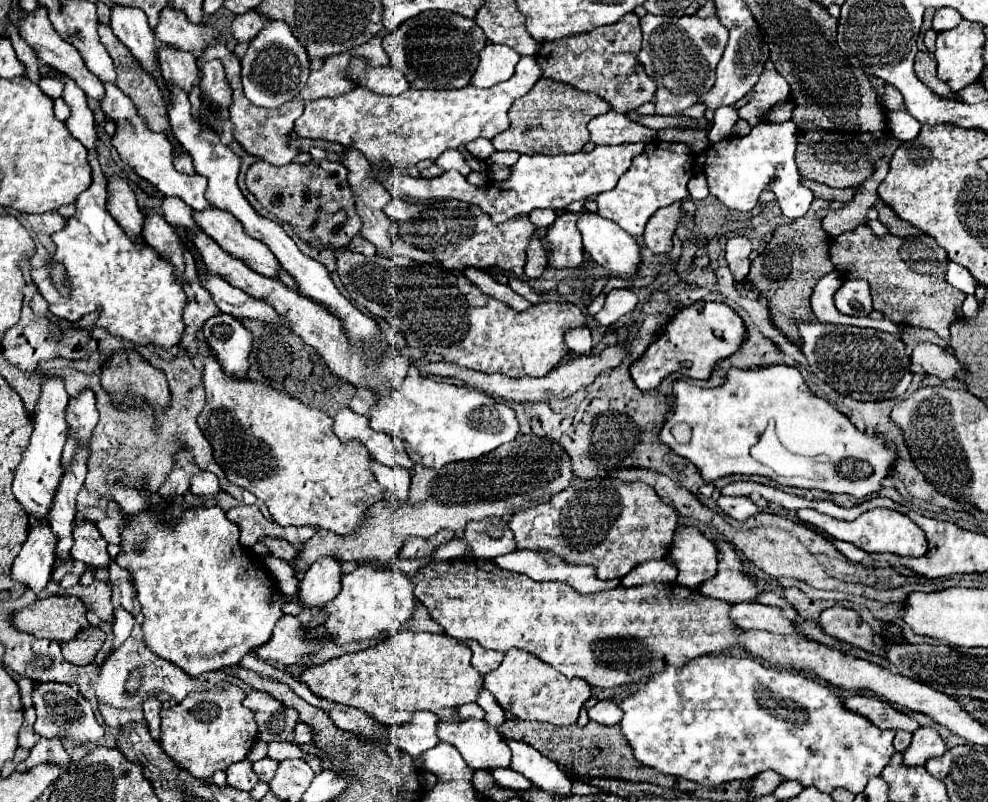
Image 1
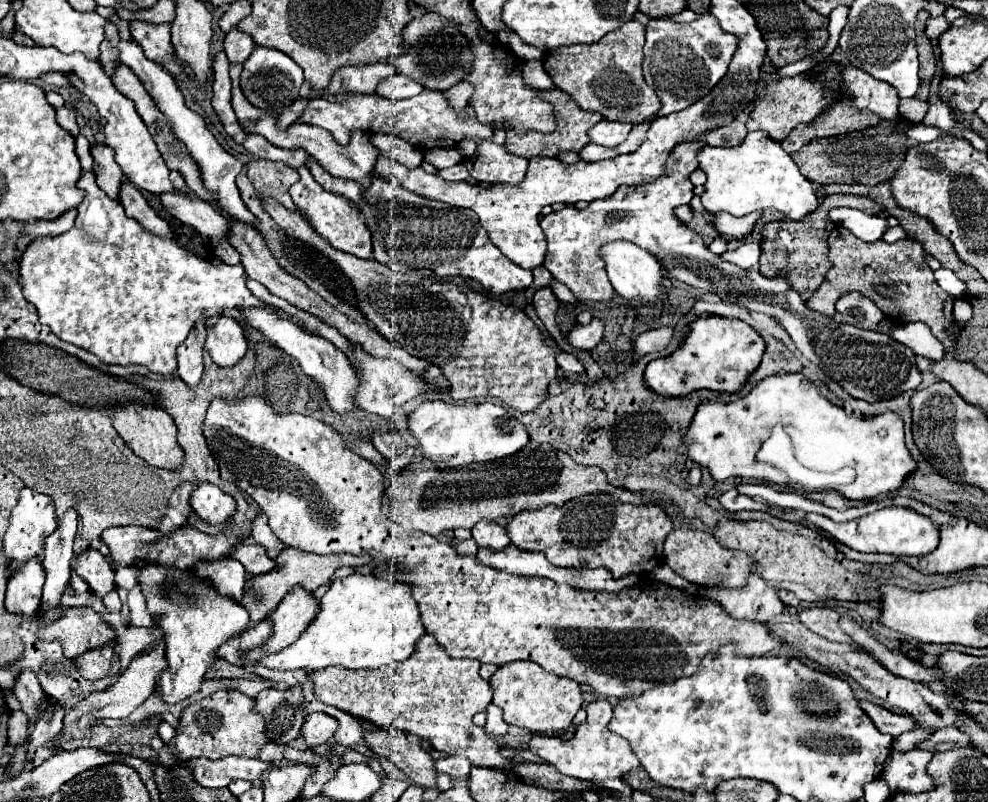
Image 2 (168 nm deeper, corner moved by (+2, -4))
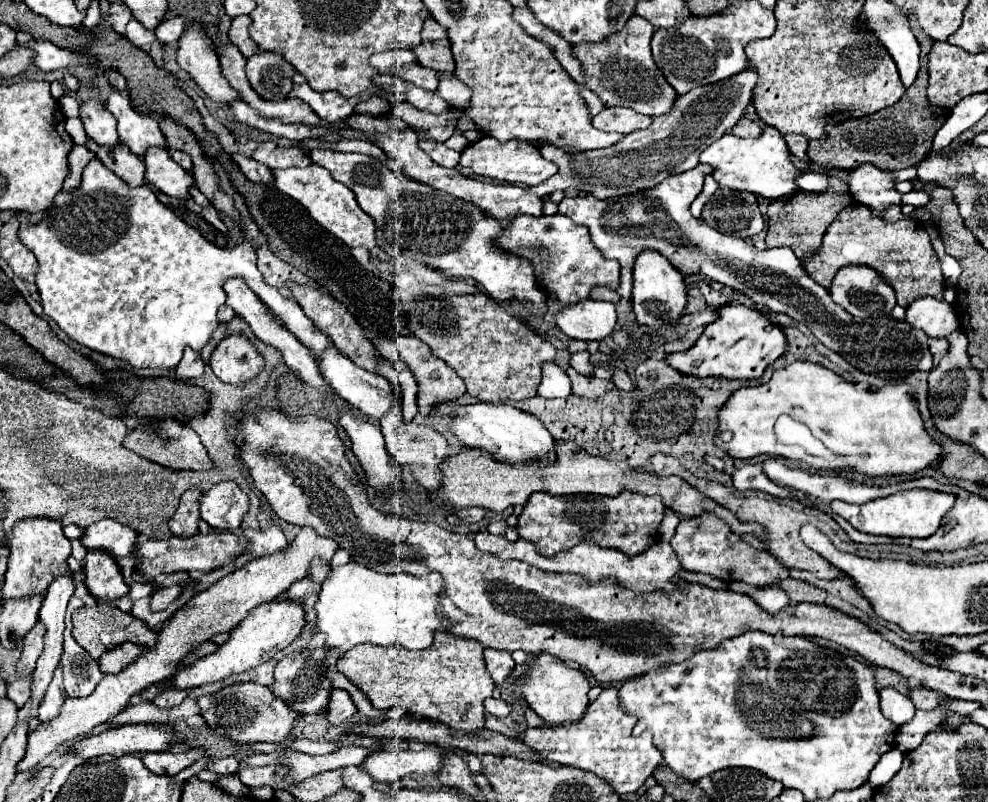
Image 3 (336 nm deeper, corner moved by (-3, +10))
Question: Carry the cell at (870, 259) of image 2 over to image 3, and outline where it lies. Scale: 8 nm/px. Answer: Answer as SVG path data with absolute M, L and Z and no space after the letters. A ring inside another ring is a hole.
M864 204L846 206L838 218L828 226L822 248L816 256L804 264L808 276L830 290L834 274L844 266L868 266L874 268L896 292L896 300L900 306L908 306L918 298L932 296L936 300L944 300L944 276L940 270L940 262L936 252L932 250L930 238L922 224L904 218L892 224L882 222L876 214L872 214Z

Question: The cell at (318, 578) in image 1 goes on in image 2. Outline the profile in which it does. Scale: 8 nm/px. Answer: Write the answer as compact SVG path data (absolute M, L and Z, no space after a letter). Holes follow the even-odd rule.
M295 586L269 616L273 624L271 638L267 638L259 650L241 652L241 658L245 662L257 662L261 660L261 656L275 654L283 646L293 644L301 636L301 632L313 622L317 612L319 612L319 606L313 594Z

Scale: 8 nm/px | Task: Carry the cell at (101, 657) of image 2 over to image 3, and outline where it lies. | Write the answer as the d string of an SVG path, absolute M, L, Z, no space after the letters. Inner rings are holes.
M124 642L124 644L118 644L116 648L110 648L108 652L104 652L98 658L98 664L104 674L116 674L124 666L128 666L132 660L136 660L140 654L142 654L142 648L138 644Z

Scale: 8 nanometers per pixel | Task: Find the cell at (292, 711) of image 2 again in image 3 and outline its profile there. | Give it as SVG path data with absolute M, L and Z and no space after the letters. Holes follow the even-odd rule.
M318 648L312 652L298 652L288 658L282 658L280 664L276 666L274 672L274 684L272 684L272 694L276 698L282 698L286 706L302 716L306 714L318 714L322 708L328 704L328 692L330 692L330 682L326 678L326 670L322 670L326 648Z

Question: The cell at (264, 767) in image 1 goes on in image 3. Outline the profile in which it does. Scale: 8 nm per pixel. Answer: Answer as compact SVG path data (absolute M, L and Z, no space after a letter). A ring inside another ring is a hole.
M198 746L198 748L190 748L186 752L180 752L180 754L172 754L168 750L162 750L162 752L146 752L142 762L146 764L146 768L154 774L164 774L164 776L172 776L172 774L178 774L180 770L192 766L198 758L206 758L206 760L212 760L208 756L208 750Z

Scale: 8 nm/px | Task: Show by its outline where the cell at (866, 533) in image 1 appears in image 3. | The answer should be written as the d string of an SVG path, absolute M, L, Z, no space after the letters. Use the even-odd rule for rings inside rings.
M904 490L896 492L886 498L878 498L860 506L846 504L840 500L830 502L832 512L840 514L844 520L848 520L856 530L866 534L878 534L878 536L906 536L906 538L928 538L932 536L944 518L946 512L954 506L954 496L944 492L932 492L932 490Z

